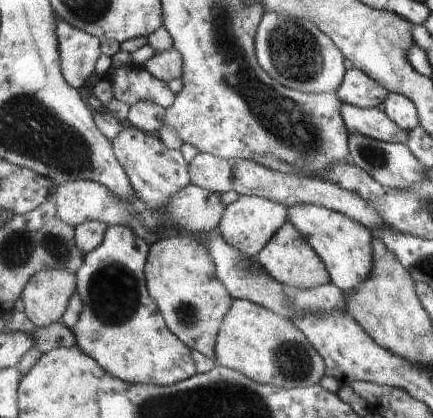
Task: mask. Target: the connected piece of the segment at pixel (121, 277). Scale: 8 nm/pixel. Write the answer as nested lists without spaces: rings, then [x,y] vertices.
[[[127,225],[108,227],[103,244],[86,255],[84,267],[76,274],[76,292],[81,295],[84,305],[81,319],[72,331],[78,347],[118,379],[129,384],[169,387],[193,378],[197,374],[197,365],[191,357],[191,349],[169,330],[160,308],[149,294],[145,274],[149,253],[147,241]]]

